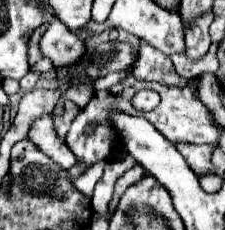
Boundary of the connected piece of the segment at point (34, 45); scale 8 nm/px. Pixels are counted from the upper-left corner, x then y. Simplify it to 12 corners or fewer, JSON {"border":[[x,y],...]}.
{"border":[[47,24],[33,32],[29,40],[29,64],[43,58],[39,50],[39,40],[46,31]]}

